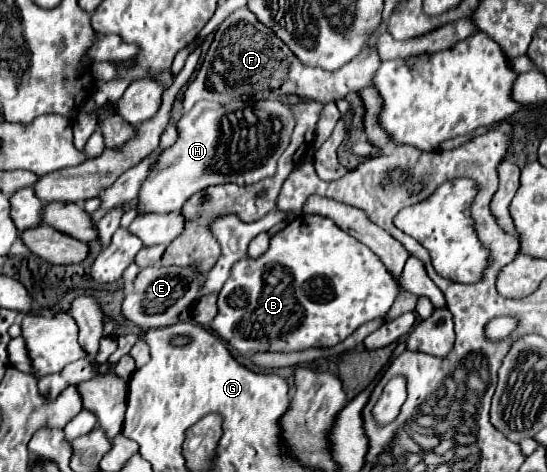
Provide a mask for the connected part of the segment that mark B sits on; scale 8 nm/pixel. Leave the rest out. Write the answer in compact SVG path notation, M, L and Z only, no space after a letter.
M299 216L281 232L271 236L269 250L259 258L241 258L233 264L229 280L217 298L217 316L211 328L241 354L247 352L291 352L303 348L327 348L335 344L315 342L315 338L345 340L361 324L383 318L397 296L397 284L383 262L359 240L335 226L325 216Z

